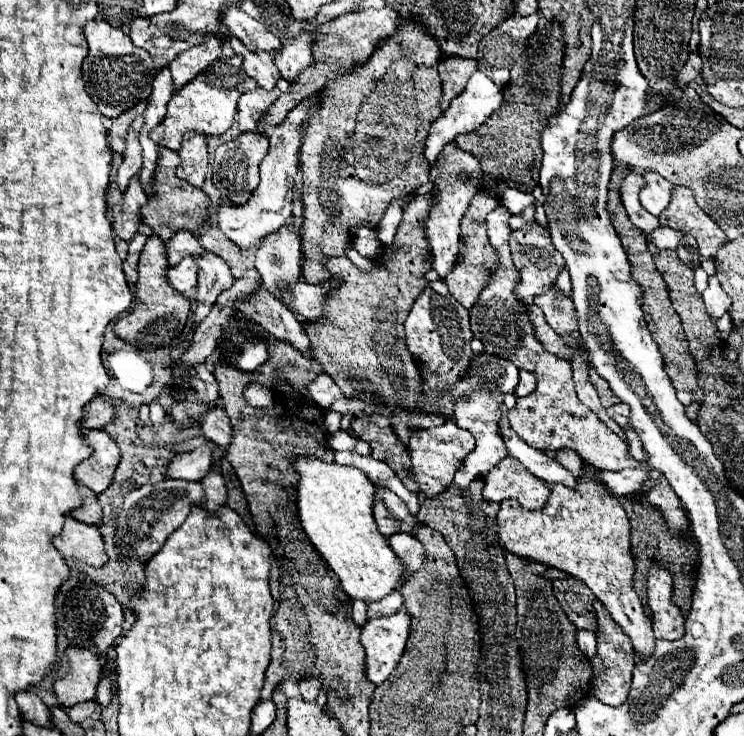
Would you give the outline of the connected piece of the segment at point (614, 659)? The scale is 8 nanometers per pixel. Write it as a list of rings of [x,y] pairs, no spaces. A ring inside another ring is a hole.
[[[594,599],[594,609],[598,613],[598,635],[597,653],[604,663],[604,671],[598,675],[598,679],[594,679],[592,685],[592,695],[596,699],[600,699],[606,705],[622,705],[628,697],[632,683],[632,671],[634,668],[634,650],[632,641],[628,639],[628,635],[622,631],[620,625],[616,625],[616,621],[608,615],[608,609],[600,603],[600,599]]]

